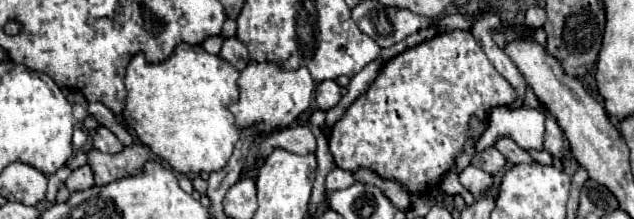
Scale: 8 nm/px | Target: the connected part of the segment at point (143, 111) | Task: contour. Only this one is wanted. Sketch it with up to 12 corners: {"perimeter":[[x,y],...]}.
{"perimeter":[[201,45],[127,65],[123,119],[179,173],[219,171],[239,71]]}

